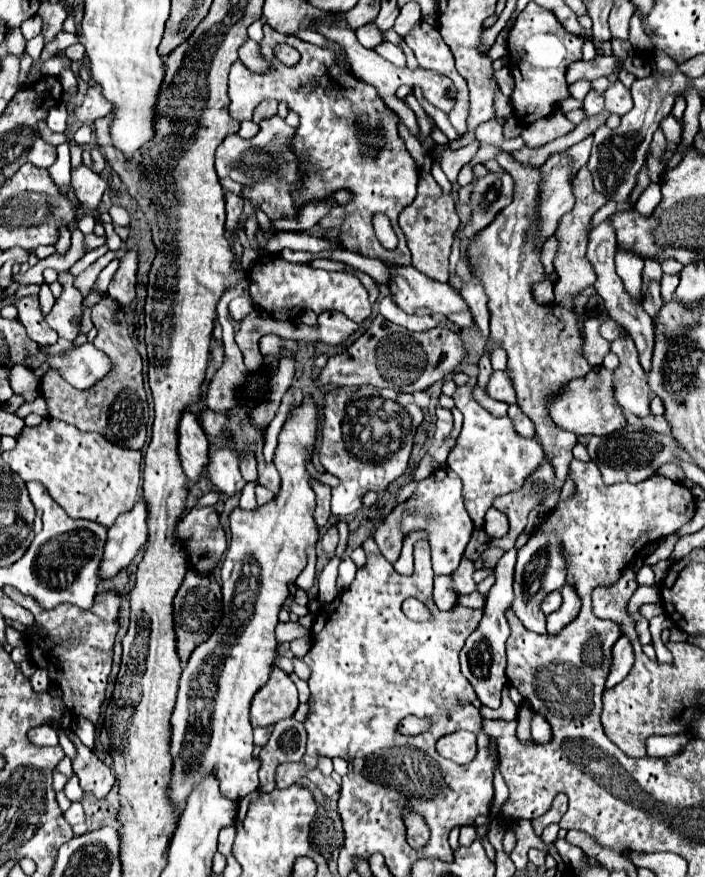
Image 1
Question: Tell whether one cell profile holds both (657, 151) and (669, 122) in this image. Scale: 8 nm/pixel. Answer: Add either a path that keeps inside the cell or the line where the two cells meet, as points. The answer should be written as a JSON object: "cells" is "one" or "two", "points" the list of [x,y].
{"cells":"two","points":[[659,128],[662,129],[667,139],[667,149],[664,153],[664,157]]}

